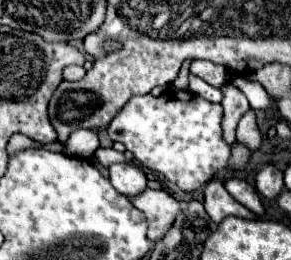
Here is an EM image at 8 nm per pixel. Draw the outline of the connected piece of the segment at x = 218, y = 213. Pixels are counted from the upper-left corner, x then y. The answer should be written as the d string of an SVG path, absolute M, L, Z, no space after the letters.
M217 178L209 180L205 186L205 210L211 216L211 220L217 224L223 218L231 215L241 218L255 218L255 214L249 212L247 208L227 194L223 182Z

